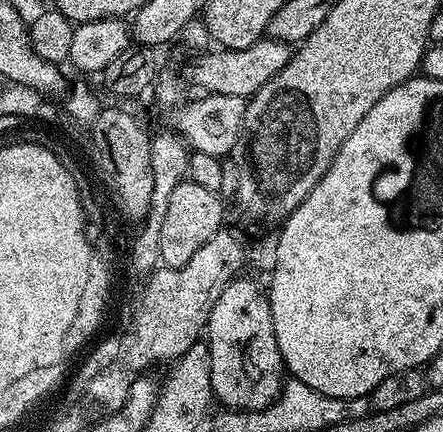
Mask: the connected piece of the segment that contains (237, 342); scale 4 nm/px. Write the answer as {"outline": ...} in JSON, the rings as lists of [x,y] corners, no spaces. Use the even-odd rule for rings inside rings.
{"outline":[[[235,277],[225,285],[219,299],[212,308],[206,325],[205,341],[211,355],[211,381],[214,398],[231,411],[257,412],[269,408],[285,382],[285,368],[278,340],[275,339],[274,320],[268,294],[253,281]]]}

